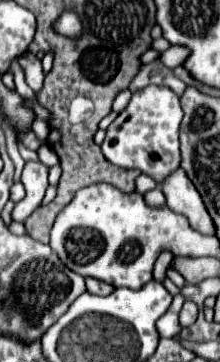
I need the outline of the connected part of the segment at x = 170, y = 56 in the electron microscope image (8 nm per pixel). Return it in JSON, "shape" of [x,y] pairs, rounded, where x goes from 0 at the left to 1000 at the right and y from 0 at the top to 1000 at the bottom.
{"shape":[[[782,124],[782,130],[764,130],[755,141],[736,141],[718,163],[727,163],[745,180],[764,180],[773,191],[791,191],[791,185],[827,180],[827,174],[836,174],[836,163],[845,163],[855,152],[864,152],[864,141],[855,141],[845,130],[818,130],[818,124]]]}

